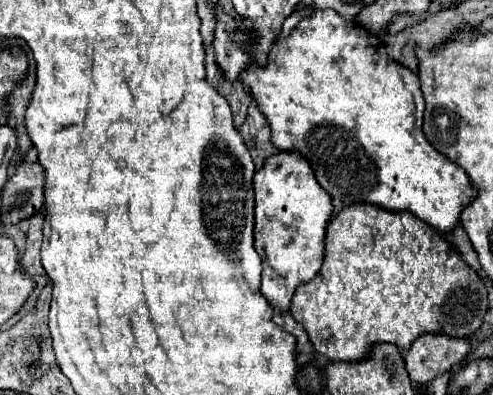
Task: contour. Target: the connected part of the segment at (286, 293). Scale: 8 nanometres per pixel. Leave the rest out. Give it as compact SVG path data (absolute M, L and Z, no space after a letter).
M280 151L264 163L254 175L254 193L256 193L256 225L254 239L256 251L262 257L262 295L272 303L276 313L284 313L290 307L290 301L296 293L296 287L304 281L310 281L318 275L324 255L324 233L332 217L332 197L318 185L312 167L298 151Z

